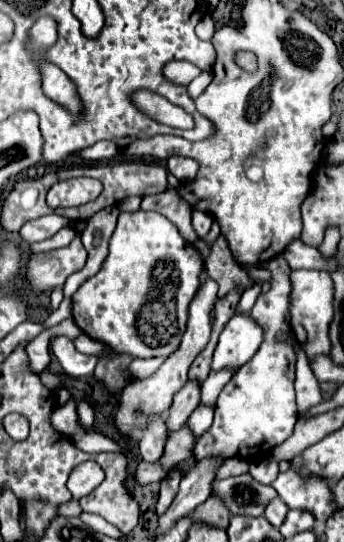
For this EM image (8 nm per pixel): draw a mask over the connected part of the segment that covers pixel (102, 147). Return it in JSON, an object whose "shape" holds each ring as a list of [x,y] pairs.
{"shape":[[[98,141],[96,145],[84,149],[84,153],[80,153],[80,157],[90,159],[90,161],[104,161],[110,159],[118,153],[118,147],[112,141]]]}

